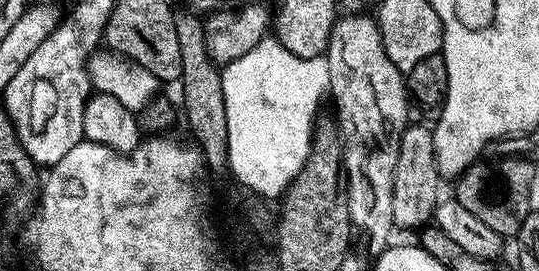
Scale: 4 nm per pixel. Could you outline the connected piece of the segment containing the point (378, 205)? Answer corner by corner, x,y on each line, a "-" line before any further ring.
372,16
344,17
334,21
327,46
329,93
337,100
337,115
341,119
339,132
343,138
343,160
349,182
349,220
369,236
370,254
376,255
382,253
390,244
389,236
395,233
391,215
391,195
395,183
395,163
401,150
401,137
411,121
411,98
402,70
397,69
387,55
381,38
381,27
376,20

